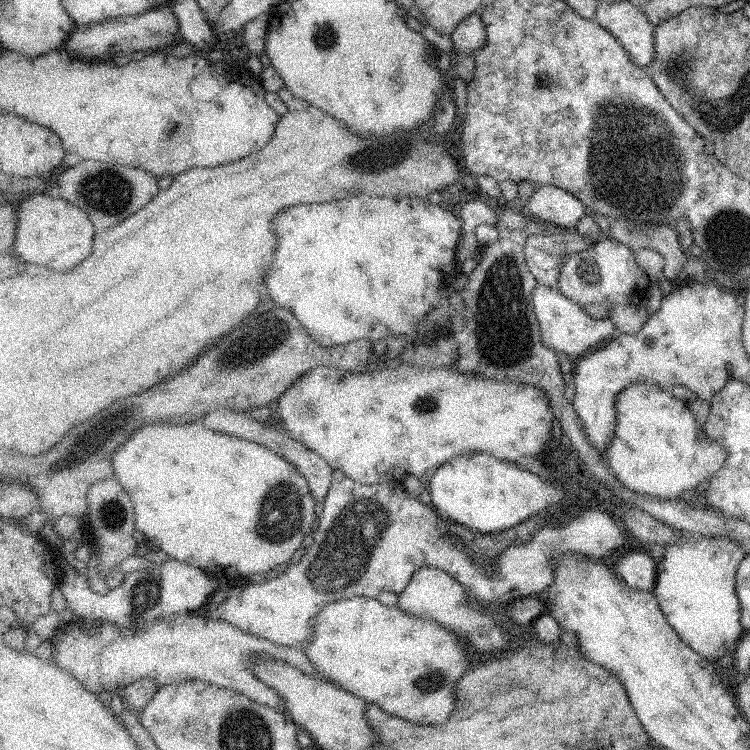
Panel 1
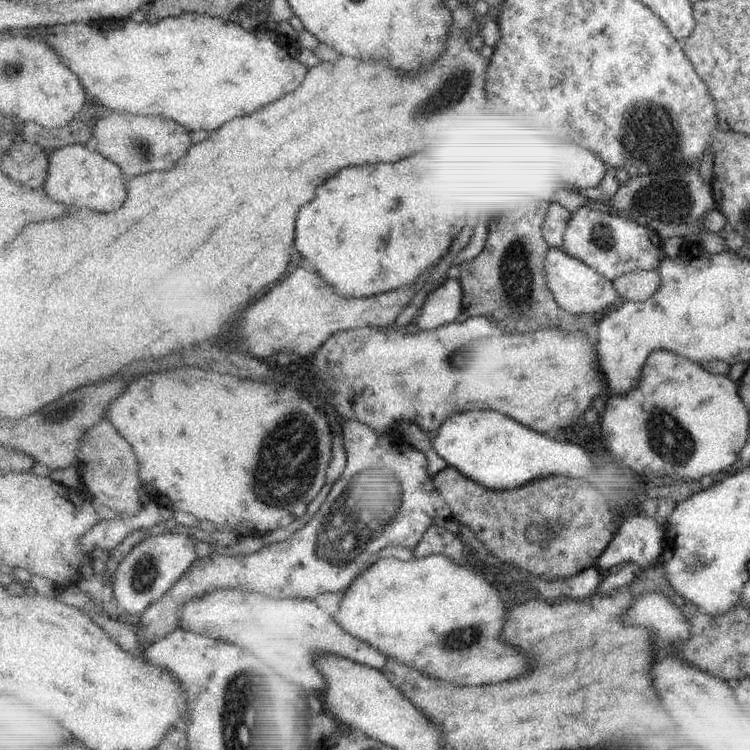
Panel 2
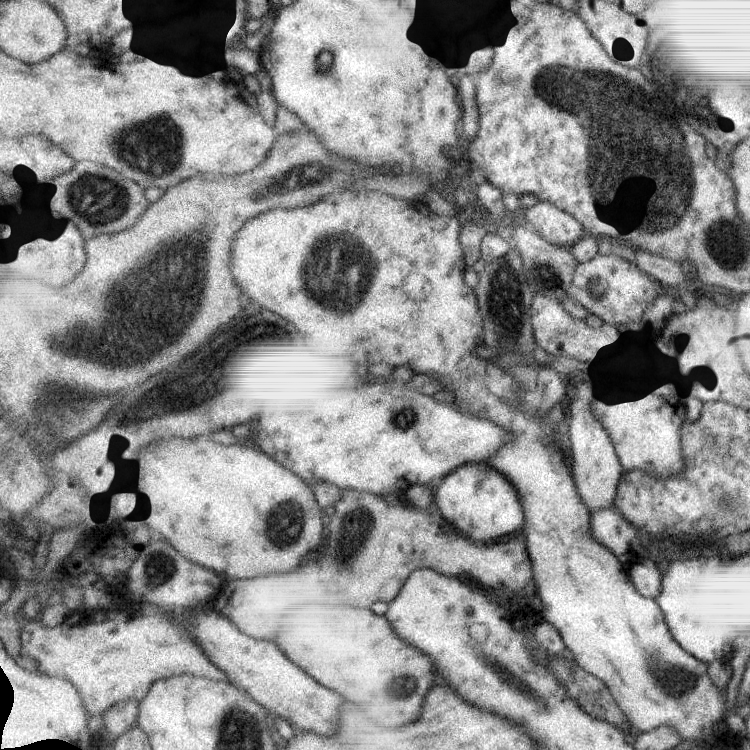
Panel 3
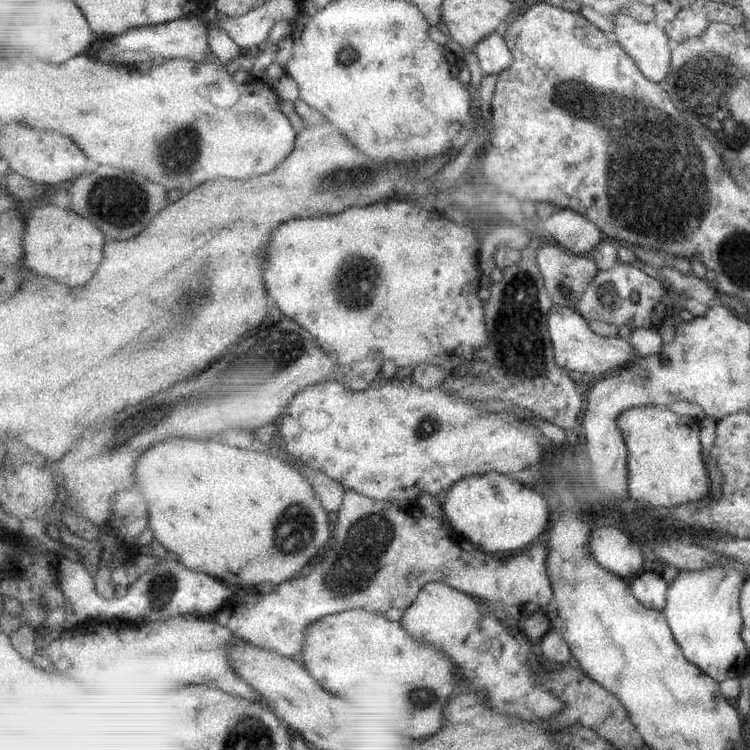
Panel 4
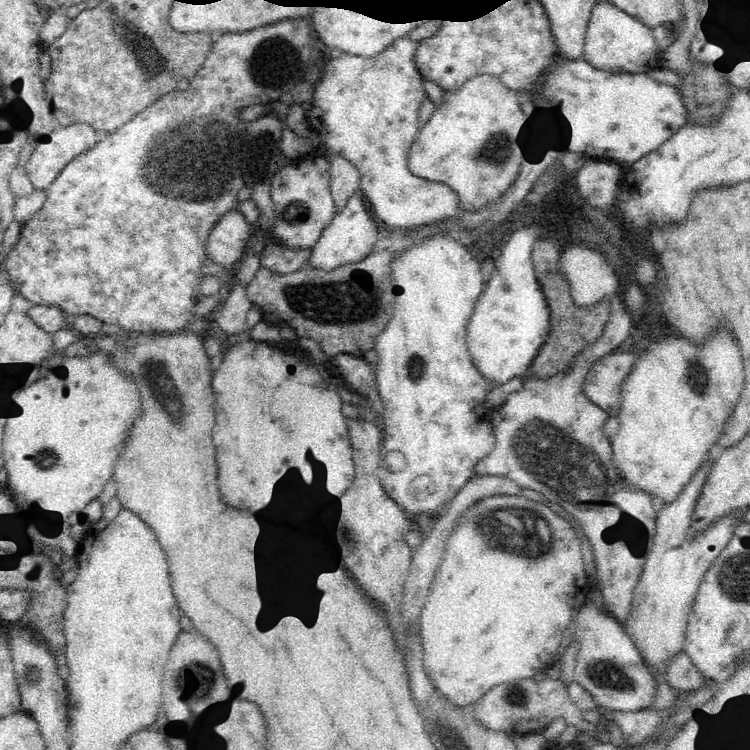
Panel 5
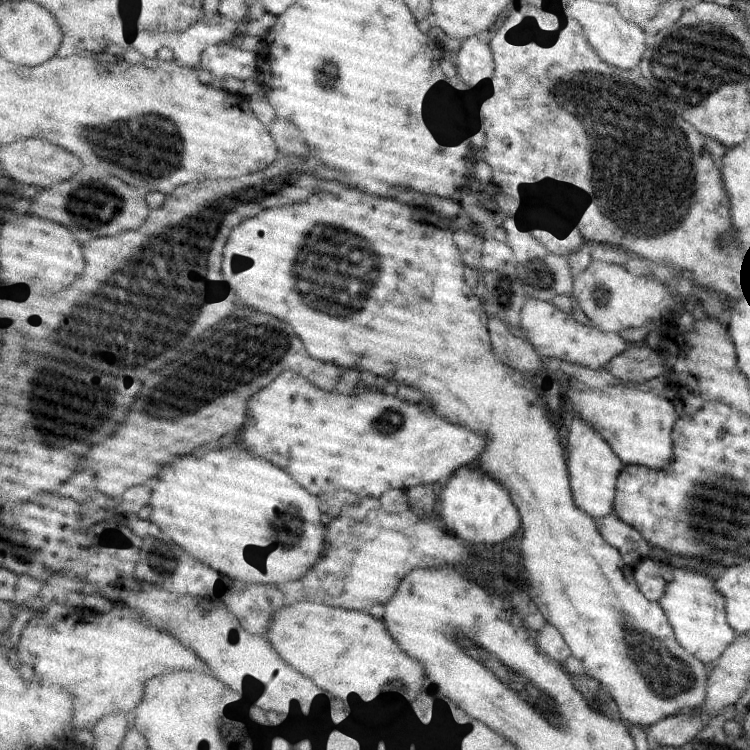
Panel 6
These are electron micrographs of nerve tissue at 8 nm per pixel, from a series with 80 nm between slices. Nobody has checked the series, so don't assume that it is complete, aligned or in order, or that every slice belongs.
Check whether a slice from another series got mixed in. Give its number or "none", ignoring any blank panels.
none

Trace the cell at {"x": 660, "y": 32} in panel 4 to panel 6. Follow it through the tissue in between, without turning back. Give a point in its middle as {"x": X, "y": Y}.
{"x": 623, "y": 43}

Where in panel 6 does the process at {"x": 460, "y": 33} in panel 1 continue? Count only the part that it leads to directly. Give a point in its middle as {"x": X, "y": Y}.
{"x": 475, "y": 59}

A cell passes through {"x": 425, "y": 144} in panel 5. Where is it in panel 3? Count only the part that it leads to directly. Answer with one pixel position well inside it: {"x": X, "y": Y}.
{"x": 646, "y": 430}

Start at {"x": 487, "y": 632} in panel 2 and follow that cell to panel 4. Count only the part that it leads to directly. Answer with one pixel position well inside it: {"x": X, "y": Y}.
{"x": 364, "y": 657}

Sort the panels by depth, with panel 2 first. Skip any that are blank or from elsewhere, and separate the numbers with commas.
2, 5, 1, 4, 3, 6

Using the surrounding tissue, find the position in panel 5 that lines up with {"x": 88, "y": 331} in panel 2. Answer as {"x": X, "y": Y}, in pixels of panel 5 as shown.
{"x": 379, "y": 731}

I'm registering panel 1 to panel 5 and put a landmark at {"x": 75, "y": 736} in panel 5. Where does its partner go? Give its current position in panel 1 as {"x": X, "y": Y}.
{"x": 51, "y": 75}

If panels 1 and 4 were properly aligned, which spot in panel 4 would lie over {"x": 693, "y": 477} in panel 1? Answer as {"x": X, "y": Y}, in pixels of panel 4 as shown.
{"x": 705, "y": 495}

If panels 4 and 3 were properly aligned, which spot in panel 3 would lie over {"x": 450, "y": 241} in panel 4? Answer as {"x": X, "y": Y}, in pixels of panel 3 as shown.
{"x": 433, "y": 228}

